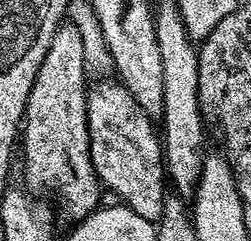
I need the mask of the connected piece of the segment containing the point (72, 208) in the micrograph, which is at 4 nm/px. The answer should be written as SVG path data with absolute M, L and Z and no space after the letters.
M67 22L56 30L53 34L53 42L45 54L45 62L41 62L41 70L37 70L37 78L33 78L33 90L29 90L29 102L25 106L21 129L23 172L28 184L26 187L28 189L52 188L59 195L59 208L63 211L64 218L71 220L70 222L84 220L101 204L99 200L101 185L98 174L93 170L89 146L89 126L87 125L89 69L84 60L84 52L85 46L81 42L81 34L74 24Z

